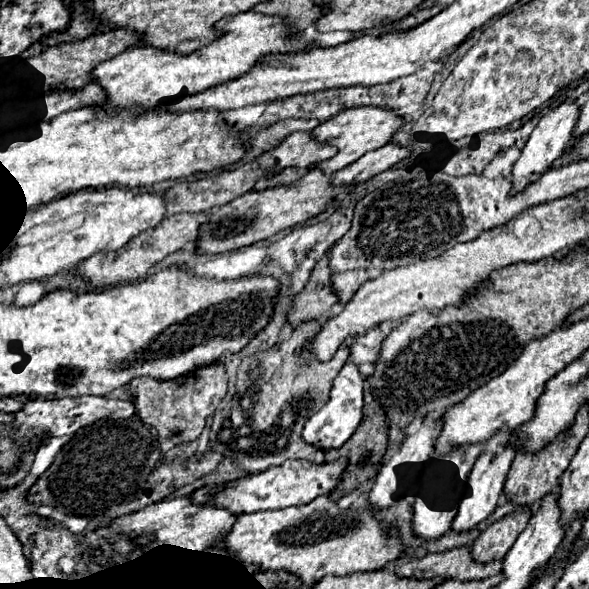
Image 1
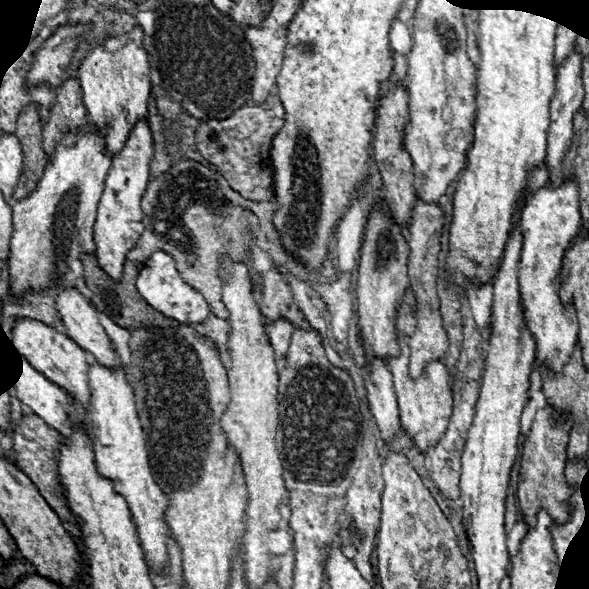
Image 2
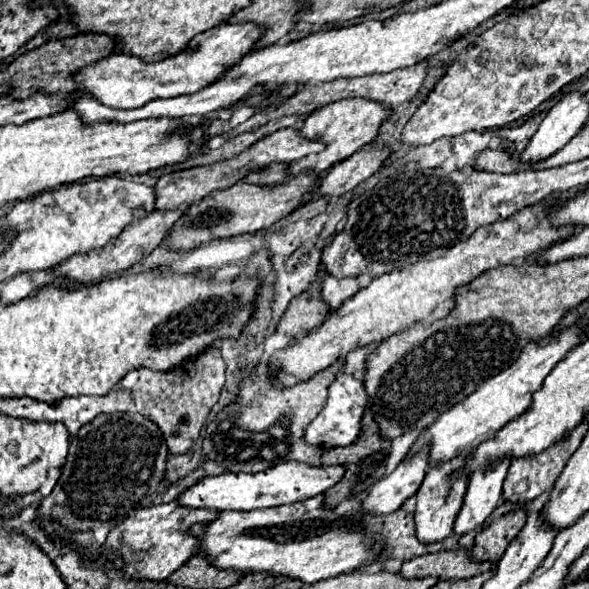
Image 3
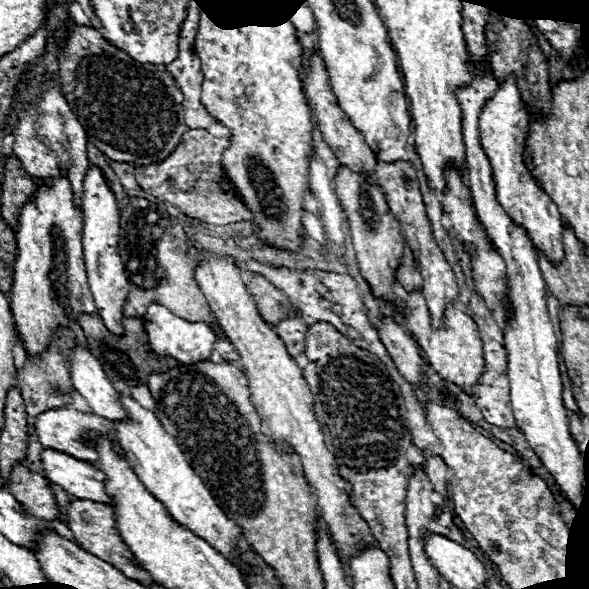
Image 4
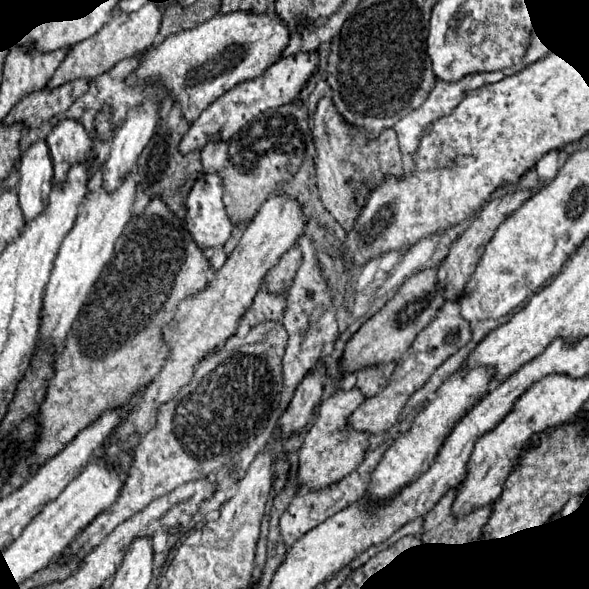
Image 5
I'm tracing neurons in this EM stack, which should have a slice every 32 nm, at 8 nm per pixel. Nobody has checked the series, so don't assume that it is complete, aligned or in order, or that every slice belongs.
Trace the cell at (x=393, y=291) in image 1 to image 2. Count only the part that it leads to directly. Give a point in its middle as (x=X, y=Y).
(x=249, y=421)

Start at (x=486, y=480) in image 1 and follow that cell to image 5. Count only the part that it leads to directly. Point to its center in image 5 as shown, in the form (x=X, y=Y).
(x=35, y=171)

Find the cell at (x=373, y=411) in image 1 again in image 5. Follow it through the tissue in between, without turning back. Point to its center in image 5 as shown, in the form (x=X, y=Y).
(x=162, y=169)

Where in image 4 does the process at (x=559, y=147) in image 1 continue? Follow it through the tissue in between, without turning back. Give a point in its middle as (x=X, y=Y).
(x=458, y=566)

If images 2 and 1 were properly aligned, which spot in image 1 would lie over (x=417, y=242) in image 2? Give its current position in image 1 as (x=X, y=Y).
(x=203, y=202)

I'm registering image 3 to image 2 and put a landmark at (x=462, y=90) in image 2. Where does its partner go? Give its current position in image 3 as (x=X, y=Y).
(x=44, y=206)

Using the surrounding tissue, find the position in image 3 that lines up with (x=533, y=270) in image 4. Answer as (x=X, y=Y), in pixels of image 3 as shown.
(x=262, y=54)

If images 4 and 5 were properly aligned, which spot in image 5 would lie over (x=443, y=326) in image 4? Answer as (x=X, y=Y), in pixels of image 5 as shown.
(x=339, y=438)

